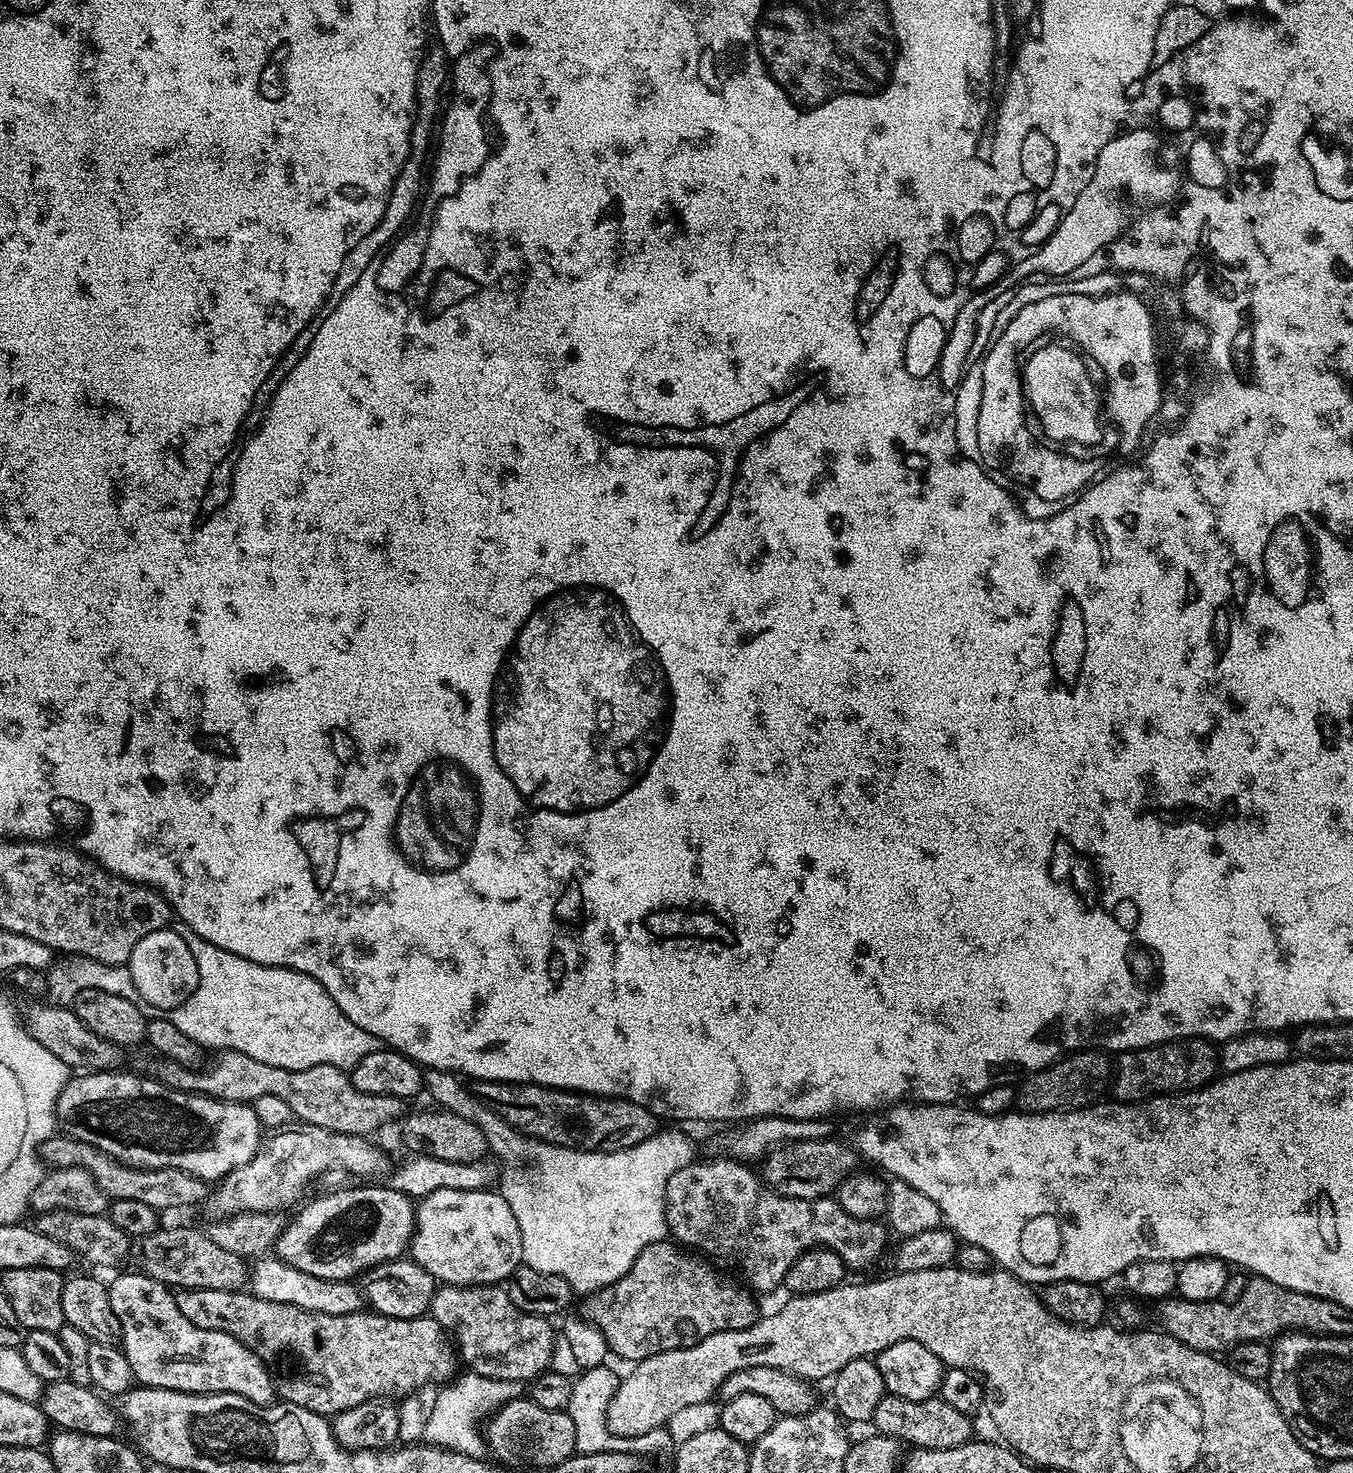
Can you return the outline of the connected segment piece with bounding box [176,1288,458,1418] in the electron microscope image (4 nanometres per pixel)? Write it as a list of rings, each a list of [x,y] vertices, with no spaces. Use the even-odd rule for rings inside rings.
[[[194,1288],[181,1291],[176,1296],[176,1301],[178,1302],[178,1310],[182,1310],[182,1314],[186,1314],[186,1318],[190,1318],[190,1322],[194,1322],[194,1326],[202,1326],[206,1330],[228,1332],[232,1336],[237,1336],[247,1348],[254,1350],[258,1354],[258,1358],[262,1358],[262,1362],[272,1373],[276,1382],[276,1394],[281,1401],[297,1404],[325,1418],[335,1417],[337,1412],[345,1412],[367,1400],[408,1396],[411,1392],[426,1387],[427,1384],[443,1385],[445,1382],[451,1381],[458,1372],[458,1369],[456,1369],[456,1364],[458,1368],[458,1353],[448,1333],[445,1332],[444,1327],[437,1320],[432,1319],[431,1315],[428,1314],[418,1318],[390,1318],[389,1316],[381,1316],[379,1312],[371,1310],[361,1310],[354,1314],[318,1314],[310,1310],[302,1310],[298,1306],[290,1306],[286,1302],[266,1302],[266,1298],[258,1298],[248,1290],[231,1292],[230,1290],[198,1290]]]

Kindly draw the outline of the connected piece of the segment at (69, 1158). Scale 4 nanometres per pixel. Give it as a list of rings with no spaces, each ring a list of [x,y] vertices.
[[[54,1134],[51,1139],[40,1147],[40,1154],[49,1169],[78,1166],[86,1170],[88,1174],[92,1174],[94,1180],[98,1182],[98,1186],[102,1186],[102,1190],[107,1194],[109,1201],[127,1198],[133,1202],[147,1202],[161,1214],[167,1213],[167,1208],[192,1208],[195,1204],[203,1205],[210,1195],[209,1181],[198,1178],[186,1170],[178,1170],[177,1168],[135,1168],[110,1154],[106,1154],[106,1150],[102,1150],[98,1146],[90,1146],[90,1142],[75,1140],[67,1134]]]

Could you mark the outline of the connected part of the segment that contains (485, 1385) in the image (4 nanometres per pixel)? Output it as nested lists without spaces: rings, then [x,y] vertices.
[[[469,1371],[457,1375],[437,1391],[441,1392],[428,1412],[423,1439],[438,1448],[449,1448],[451,1452],[483,1457],[486,1441],[482,1435],[482,1421],[508,1400],[517,1399],[521,1395],[520,1388],[522,1384],[519,1380],[495,1380]]]

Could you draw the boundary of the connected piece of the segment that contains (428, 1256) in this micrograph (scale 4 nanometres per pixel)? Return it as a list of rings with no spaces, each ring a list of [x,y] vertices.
[[[434,1190],[434,1194],[423,1197],[416,1204],[416,1230],[412,1234],[412,1242],[410,1245],[411,1259],[415,1260],[418,1266],[422,1266],[422,1270],[429,1272],[433,1278],[441,1285],[446,1284],[494,1284],[499,1285],[501,1282],[507,1281],[508,1277],[514,1274],[516,1268],[522,1264],[522,1234],[518,1230],[518,1218],[514,1218],[514,1210],[510,1210],[510,1206],[506,1202],[506,1198],[499,1191],[485,1190],[475,1192],[474,1190]]]

